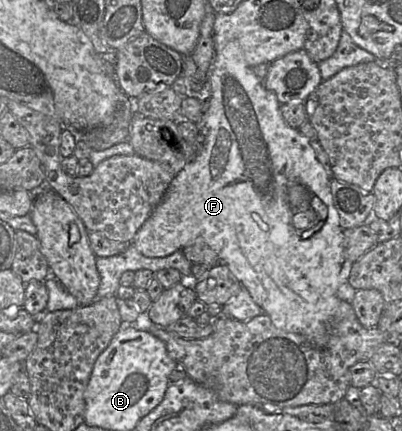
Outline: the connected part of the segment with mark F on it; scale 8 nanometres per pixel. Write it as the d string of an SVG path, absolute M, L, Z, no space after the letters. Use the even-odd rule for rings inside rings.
M229 42L221 51L215 52L206 80L206 96L207 100L209 100L206 145L202 151L196 153L192 161L176 174L160 203L133 237L132 244L146 257L165 257L195 243L207 244L217 253L220 261L228 267L241 286L249 291L253 301L262 308L263 312L270 317L272 323L277 328L286 332L301 334L315 347L324 348L328 342L328 323L336 313L340 302L338 290L347 281L350 267L353 263L347 259L345 254L344 233L340 226L339 214L334 206L330 188L332 176L327 174L325 168L317 159L316 153L310 145L310 139L302 135L299 130L287 125L280 112L281 104L276 95L267 90L263 82L255 75L253 68L246 63L237 42ZM297 184L302 185L307 190L307 196L300 203L300 208L298 209L303 210L308 206L314 206L315 209L315 206L317 206L315 214L319 214L318 220L323 220L324 222L321 229L307 239L303 239L302 232L296 230L293 226L293 216L296 213L293 211L288 192L291 186Z

